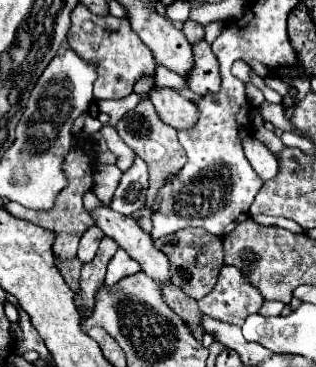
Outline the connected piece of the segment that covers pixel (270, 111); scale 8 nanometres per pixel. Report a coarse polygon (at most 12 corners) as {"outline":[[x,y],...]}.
{"outline":[[263,101],[259,107],[263,119],[281,131],[293,131],[285,109]]}

